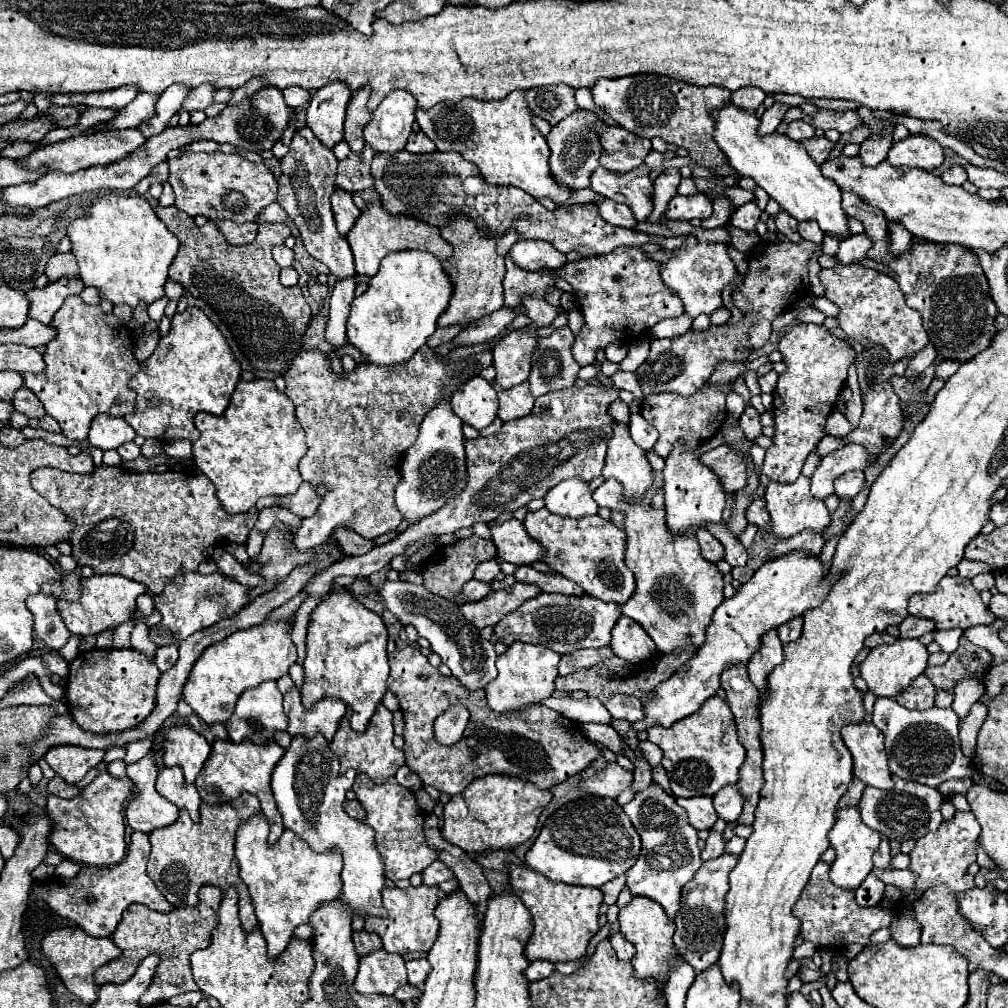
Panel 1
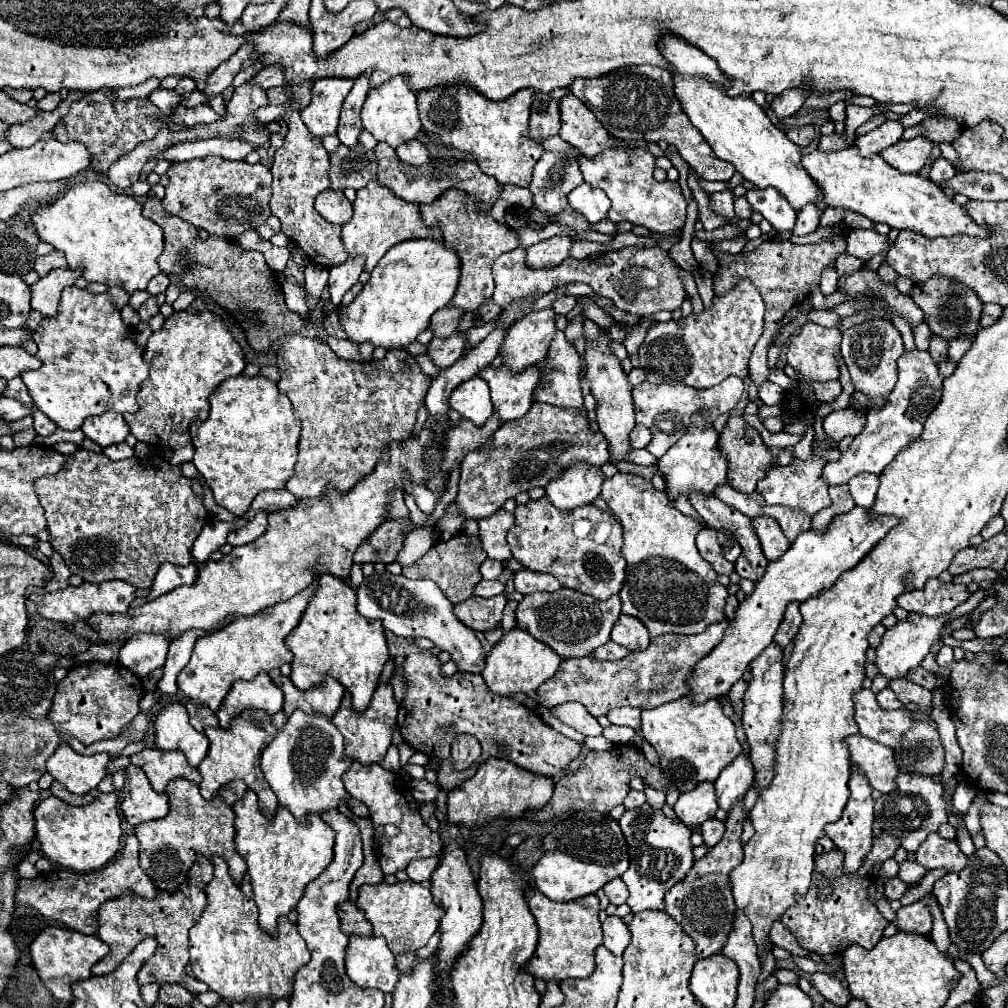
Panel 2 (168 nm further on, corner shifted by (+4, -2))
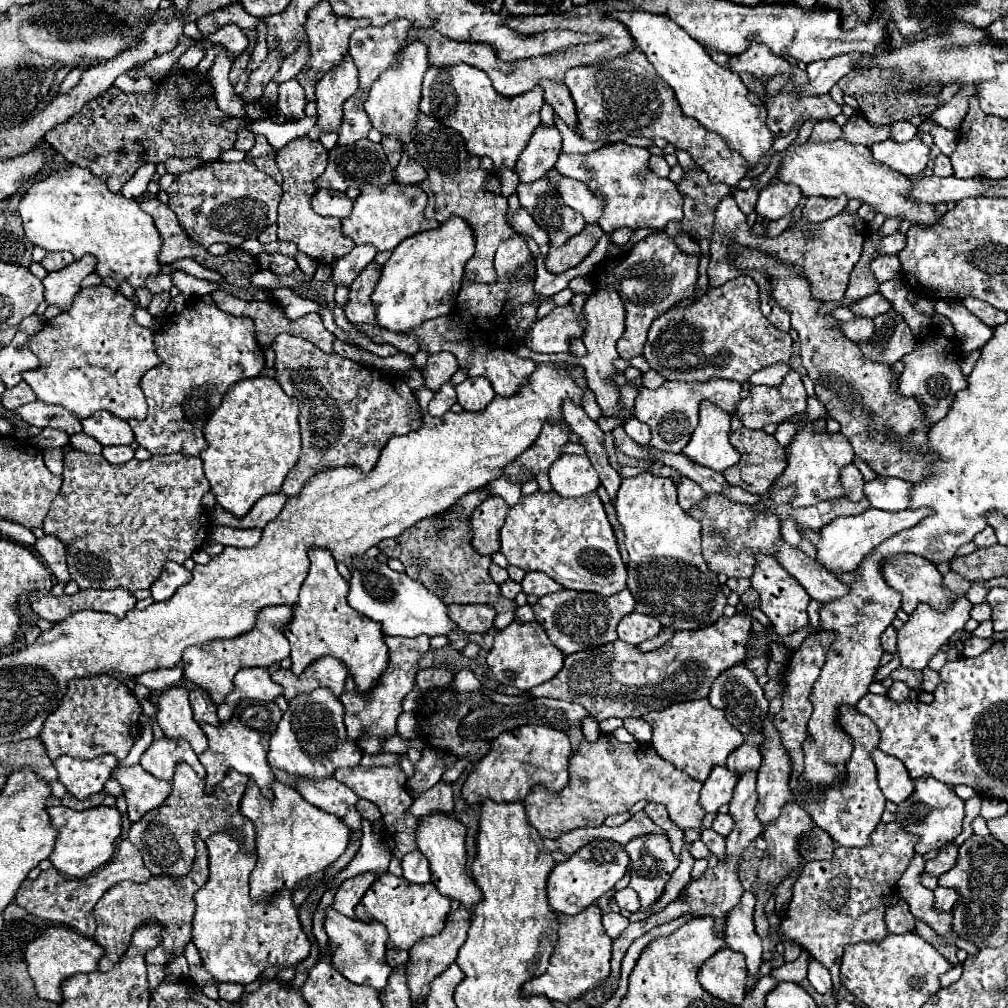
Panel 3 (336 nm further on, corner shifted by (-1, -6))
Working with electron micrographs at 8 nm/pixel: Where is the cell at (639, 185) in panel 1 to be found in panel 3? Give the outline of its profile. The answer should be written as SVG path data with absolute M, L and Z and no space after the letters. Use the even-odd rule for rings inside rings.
M614 143L588 155L560 153L554 167L560 175L586 183L604 201L604 213L598 219L598 225L606 233L620 227L664 229L670 221L682 221L682 195L670 179L662 179L650 169L650 157L648 149Z

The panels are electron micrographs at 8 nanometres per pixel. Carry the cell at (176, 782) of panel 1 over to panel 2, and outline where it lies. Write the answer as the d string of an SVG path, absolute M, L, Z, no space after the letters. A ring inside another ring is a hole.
M157 747L143 749L141 753L131 755L131 763L141 767L149 777L155 791L165 791L167 783L177 777L185 777L193 783L201 783L197 767L191 767L183 751L161 751Z

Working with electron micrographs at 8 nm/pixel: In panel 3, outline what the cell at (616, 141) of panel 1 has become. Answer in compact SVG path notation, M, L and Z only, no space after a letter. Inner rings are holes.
M542 81L540 83L544 89L544 99L554 107L556 115L574 131L578 133L578 115L576 115L576 107L572 101L572 95L568 91L566 85L554 85L550 81Z

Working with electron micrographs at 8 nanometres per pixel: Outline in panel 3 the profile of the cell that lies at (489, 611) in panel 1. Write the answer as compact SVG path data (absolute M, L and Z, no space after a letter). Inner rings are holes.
M450 605L448 615L466 633L486 633L496 619L496 611L486 605Z

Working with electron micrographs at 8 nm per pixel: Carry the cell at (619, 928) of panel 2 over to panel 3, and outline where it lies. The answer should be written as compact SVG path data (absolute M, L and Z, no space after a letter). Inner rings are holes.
M602 913L602 923L604 923L604 929L606 933L610 935L610 939L618 939L618 935L626 929L626 925L630 923L626 917L622 917L620 913Z

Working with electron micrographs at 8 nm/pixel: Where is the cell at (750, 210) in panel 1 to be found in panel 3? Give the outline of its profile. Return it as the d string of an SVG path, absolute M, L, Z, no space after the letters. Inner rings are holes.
M746 189L746 191L736 191L734 193L734 199L736 199L736 203L738 203L738 207L740 207L740 211L744 213L744 215L750 215L752 211L754 211L754 207L756 207L756 199L758 199L758 191L756 189Z

